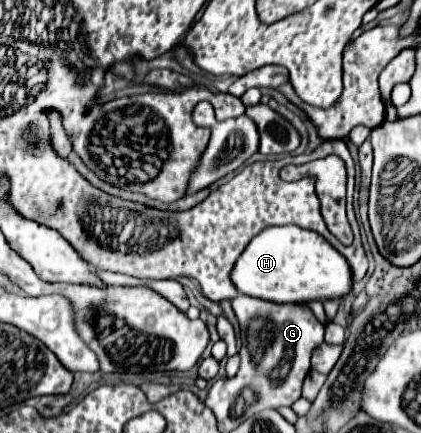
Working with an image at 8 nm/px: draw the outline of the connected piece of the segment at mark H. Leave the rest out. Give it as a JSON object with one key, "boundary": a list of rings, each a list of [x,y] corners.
{"boundary":[[[270,226],[254,236],[238,258],[232,278],[242,294],[278,304],[340,300],[354,284],[348,260],[318,232],[300,226]]]}

